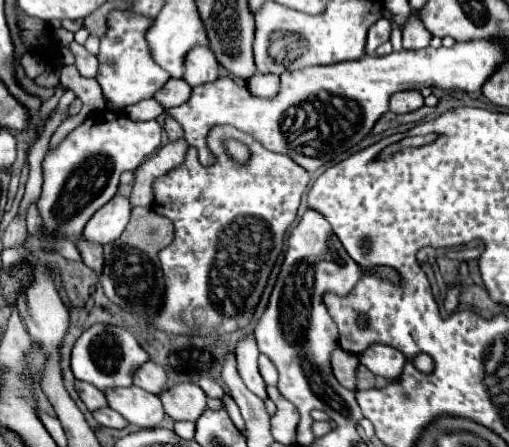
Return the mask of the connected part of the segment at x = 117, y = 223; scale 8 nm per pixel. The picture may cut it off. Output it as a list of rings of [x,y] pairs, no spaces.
[[[115,194],[111,202],[107,202],[101,210],[93,214],[93,218],[87,222],[83,230],[83,236],[97,244],[109,244],[117,240],[129,222],[131,208],[133,206],[127,196]]]

